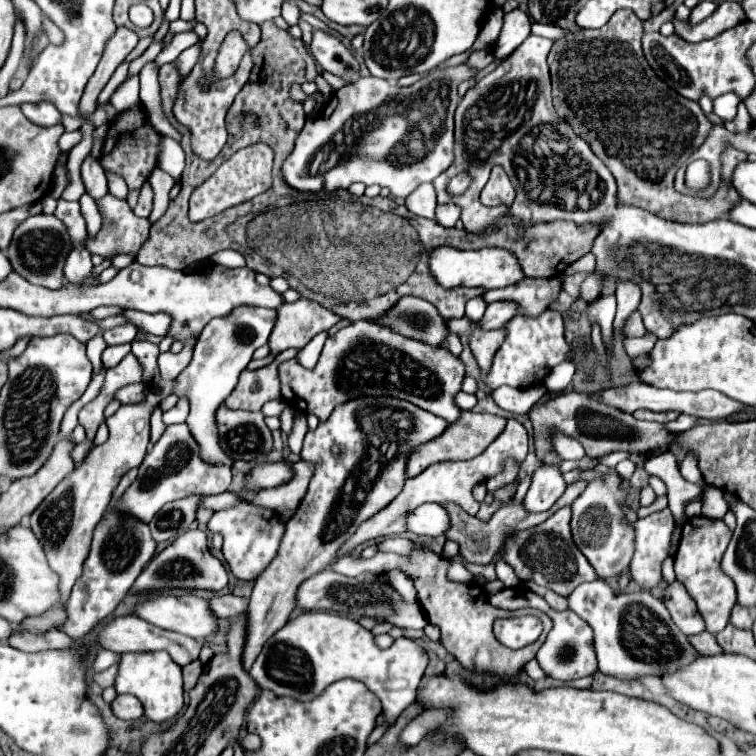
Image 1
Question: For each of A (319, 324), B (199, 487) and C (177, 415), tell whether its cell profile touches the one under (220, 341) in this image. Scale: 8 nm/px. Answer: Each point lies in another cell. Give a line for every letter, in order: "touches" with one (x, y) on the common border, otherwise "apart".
A: touches (273, 326)
B: touches (200, 449)
C: touches (189, 405)

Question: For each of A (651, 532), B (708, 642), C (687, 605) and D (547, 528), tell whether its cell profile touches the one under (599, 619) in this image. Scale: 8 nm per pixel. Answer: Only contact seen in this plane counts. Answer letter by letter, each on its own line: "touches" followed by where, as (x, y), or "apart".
A: touches (643, 588)
B: touches (692, 646)
C: touches (671, 617)
D: touches (582, 583)

